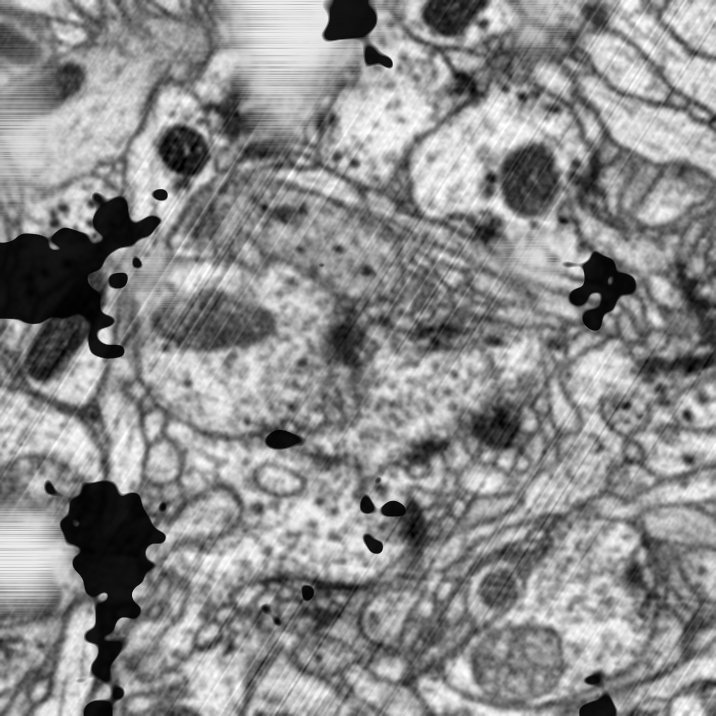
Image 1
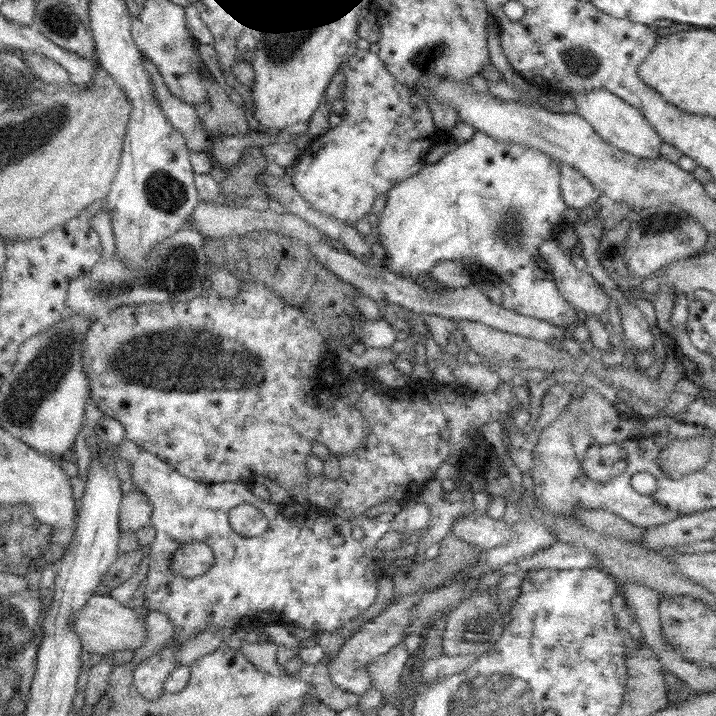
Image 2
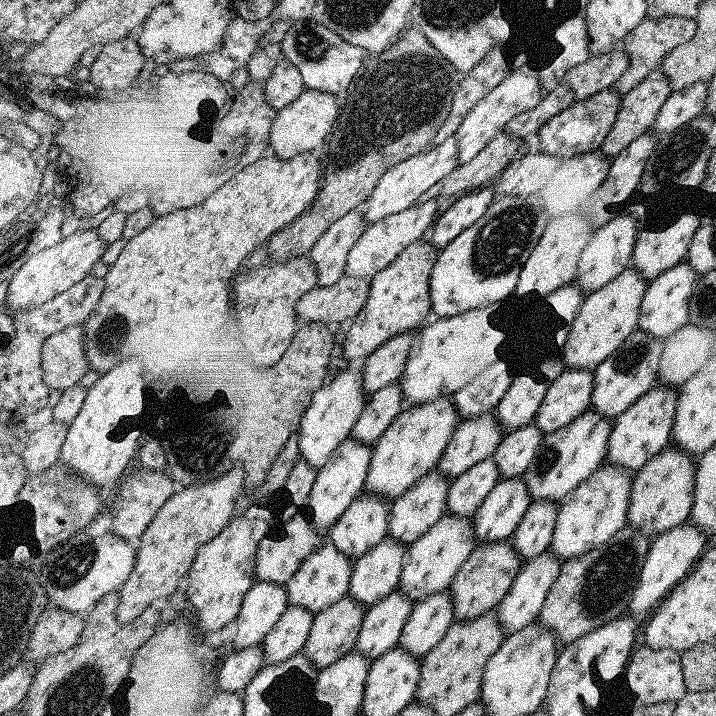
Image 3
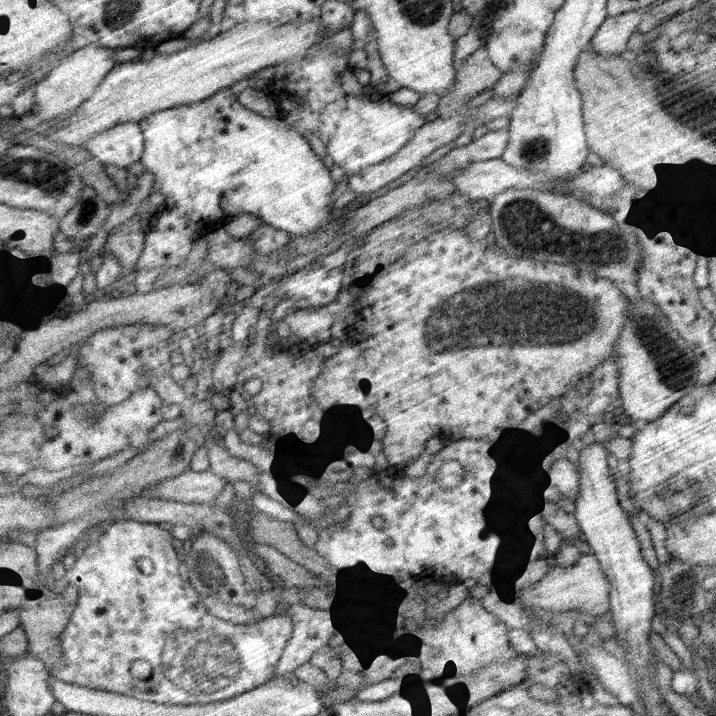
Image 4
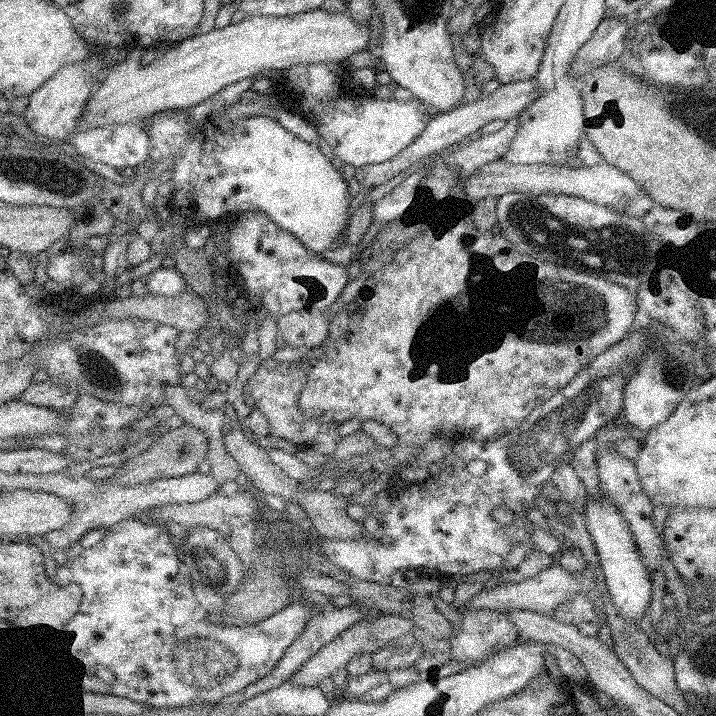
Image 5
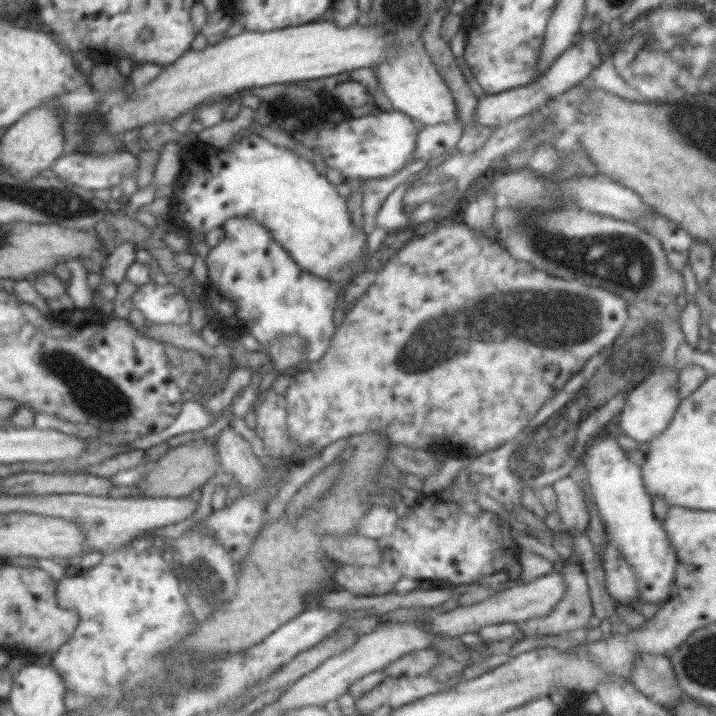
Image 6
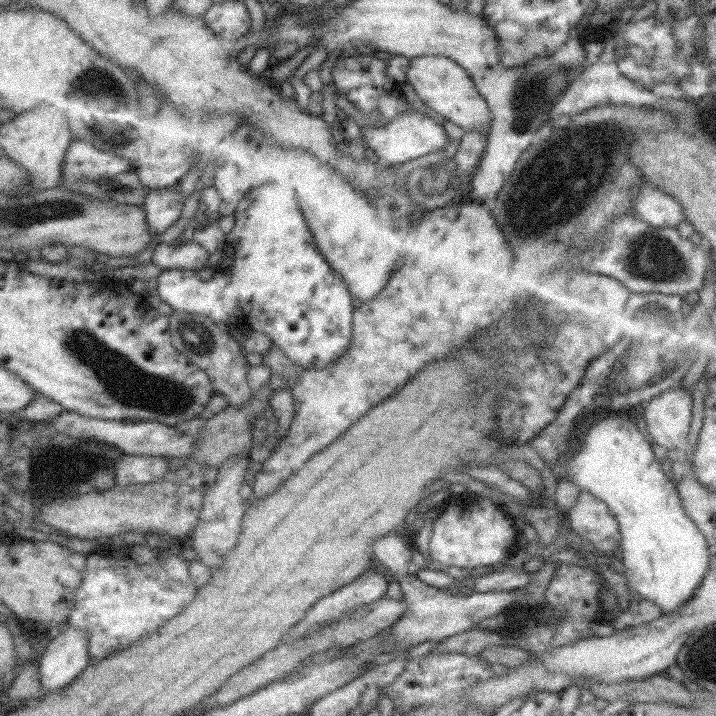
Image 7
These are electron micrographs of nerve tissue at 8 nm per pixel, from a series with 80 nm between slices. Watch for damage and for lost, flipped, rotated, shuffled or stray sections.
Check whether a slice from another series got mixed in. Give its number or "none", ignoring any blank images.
3

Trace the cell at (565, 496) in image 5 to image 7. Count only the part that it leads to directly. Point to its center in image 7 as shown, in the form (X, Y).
(590, 519)

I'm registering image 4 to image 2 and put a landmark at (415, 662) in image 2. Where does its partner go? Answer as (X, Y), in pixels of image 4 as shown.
(275, 616)

